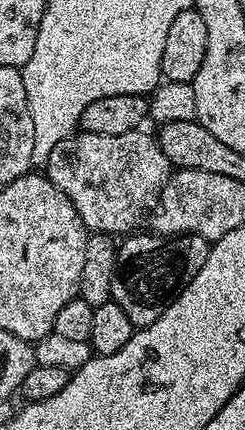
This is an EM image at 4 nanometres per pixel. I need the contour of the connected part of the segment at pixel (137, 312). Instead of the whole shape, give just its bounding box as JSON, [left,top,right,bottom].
[110,234,212,329]

